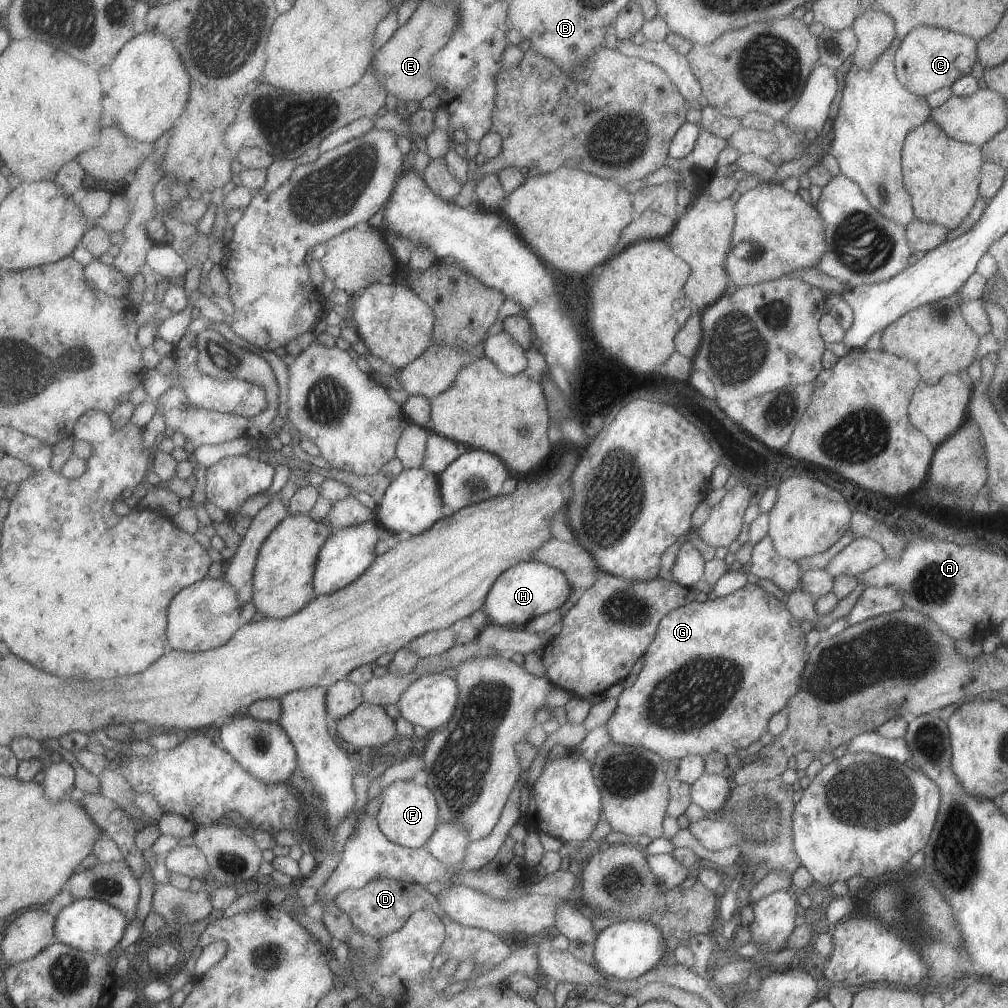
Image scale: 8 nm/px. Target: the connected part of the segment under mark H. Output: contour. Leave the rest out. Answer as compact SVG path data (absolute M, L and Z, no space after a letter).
M538 559L521 562L496 581L485 606L490 622L505 627L526 628L535 618L562 609L570 600L573 584L568 575Z

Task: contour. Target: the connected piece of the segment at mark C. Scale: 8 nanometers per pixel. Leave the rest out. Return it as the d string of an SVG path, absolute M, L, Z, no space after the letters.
M916 26L895 50L895 73L914 94L928 96L940 87L951 87L959 78L970 75L977 61L977 44L972 37L945 28Z

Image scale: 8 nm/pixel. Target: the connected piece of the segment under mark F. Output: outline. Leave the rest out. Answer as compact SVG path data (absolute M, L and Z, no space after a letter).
M413 780L398 781L383 791L382 808L378 819L382 830L396 844L420 848L428 846L439 829L442 814L439 799L431 784L422 785Z

